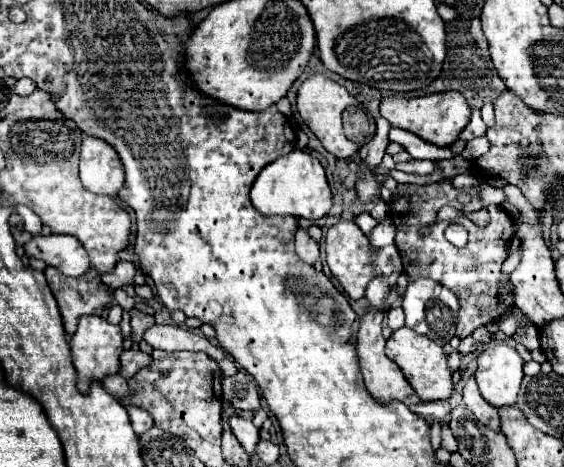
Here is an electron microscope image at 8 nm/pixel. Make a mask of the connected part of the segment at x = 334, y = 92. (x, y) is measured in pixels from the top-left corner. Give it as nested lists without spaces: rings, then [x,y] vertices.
[[[313,75],[309,77],[299,93],[297,93],[297,109],[301,119],[305,121],[305,125],[315,133],[315,137],[321,141],[321,145],[337,159],[349,161],[357,151],[359,145],[351,143],[345,135],[343,135],[343,125],[341,125],[341,113],[345,111],[345,107],[349,105],[357,105],[357,99],[353,95],[349,95],[349,91],[345,87],[341,87],[339,83],[327,79],[325,75]]]

